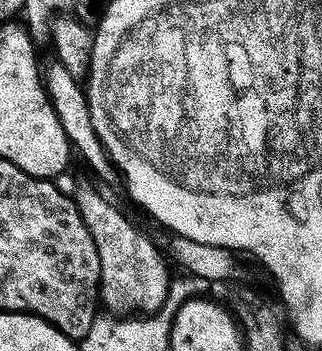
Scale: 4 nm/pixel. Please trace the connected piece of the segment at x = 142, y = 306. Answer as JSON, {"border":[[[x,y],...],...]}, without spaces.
{"border":[[[79,185],[76,190],[78,211],[96,244],[96,252],[100,256],[100,302],[110,312],[157,312],[171,297],[170,274],[166,271],[166,262],[154,242],[146,234],[141,234],[112,203],[101,198],[90,186]]]}

